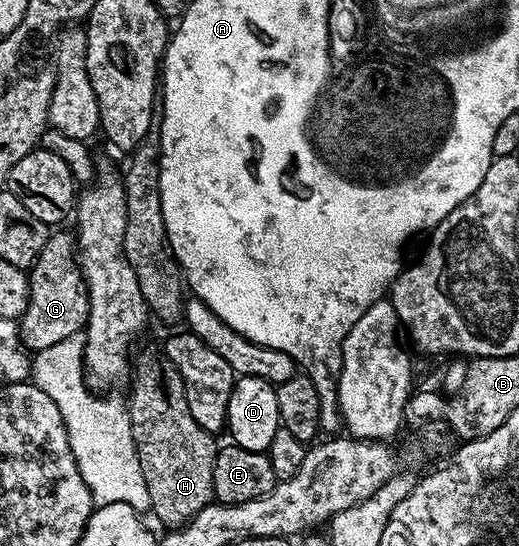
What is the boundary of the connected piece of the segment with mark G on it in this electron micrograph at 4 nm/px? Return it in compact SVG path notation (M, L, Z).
M56 230L49 235L46 246L42 246L42 254L28 272L28 305L18 327L21 342L33 353L46 350L46 346L54 346L54 342L62 342L62 338L70 338L70 334L81 331L88 322L88 288L80 272L76 237L71 231L60 231L64 230Z

